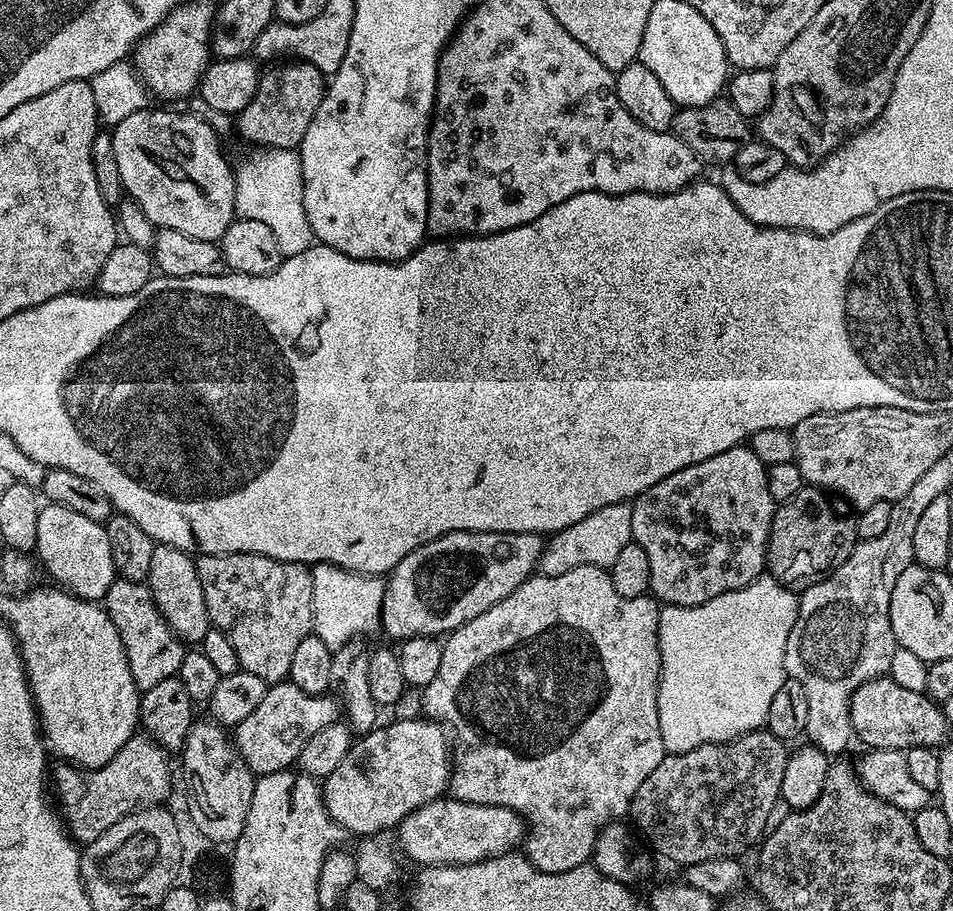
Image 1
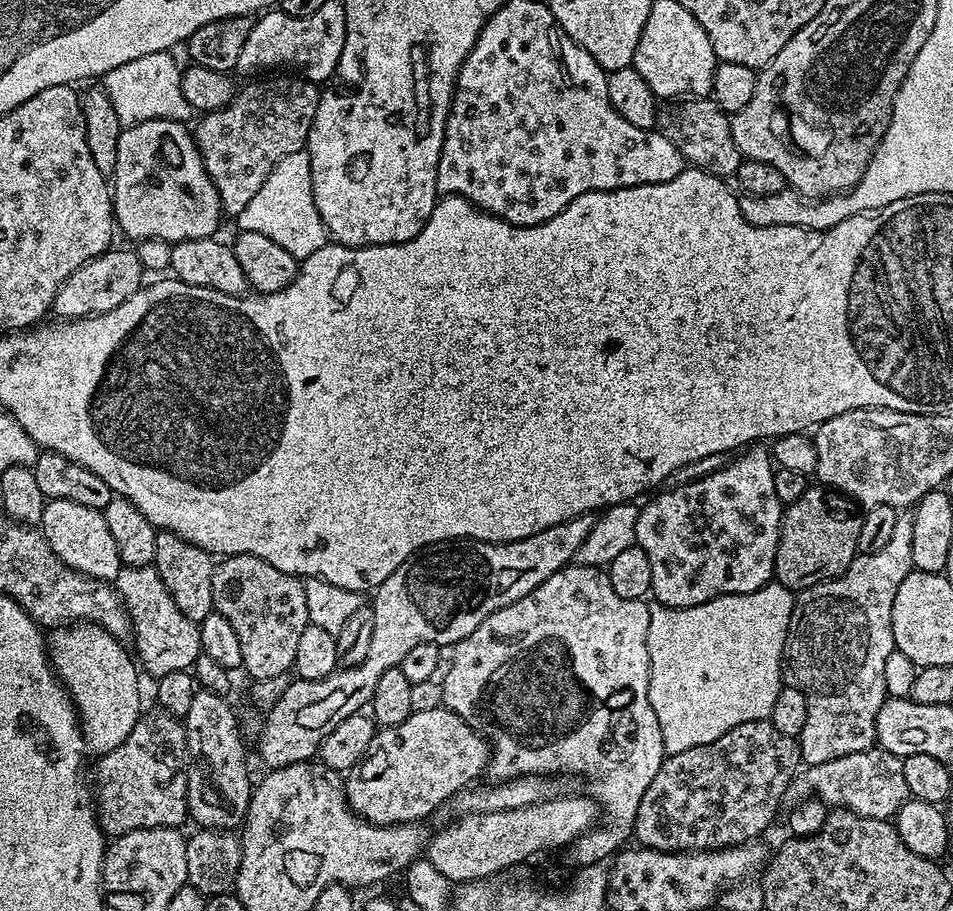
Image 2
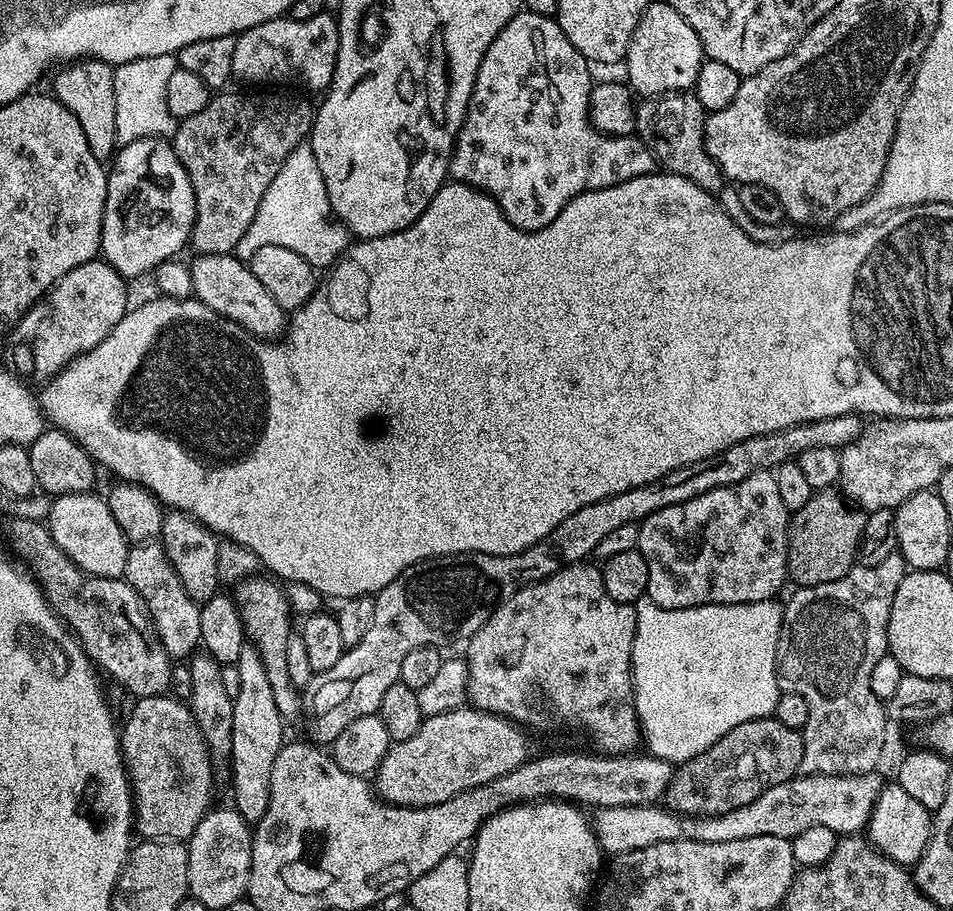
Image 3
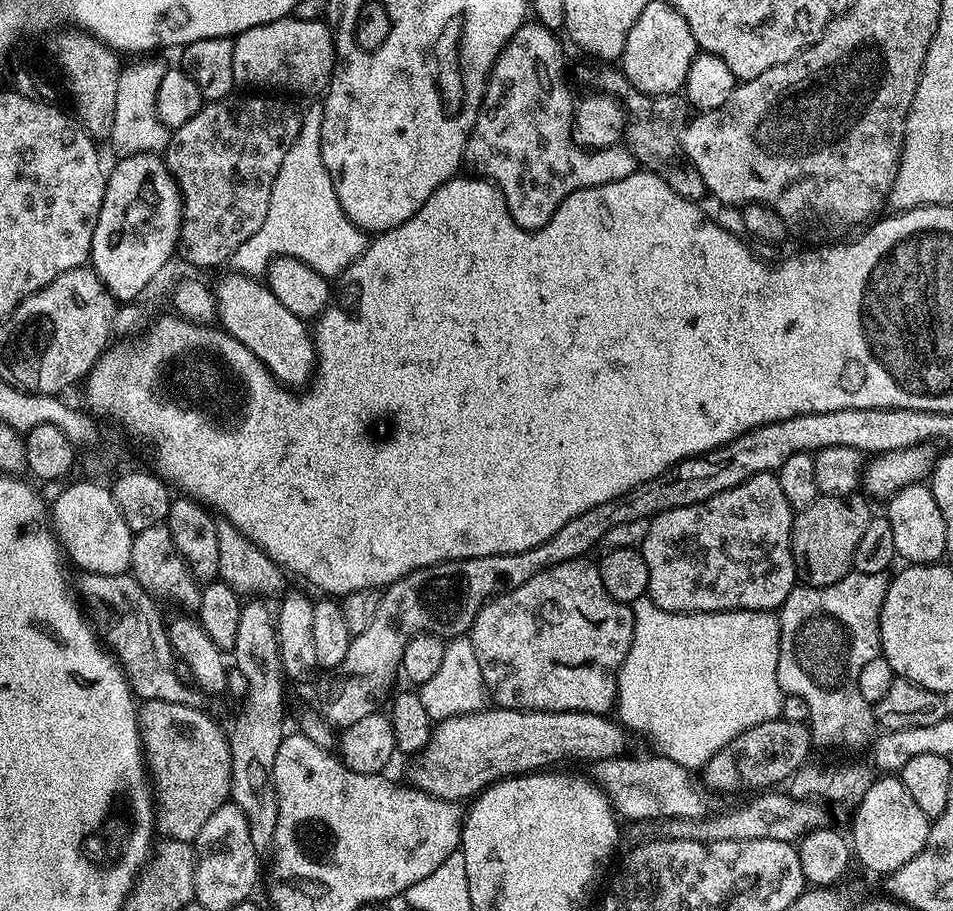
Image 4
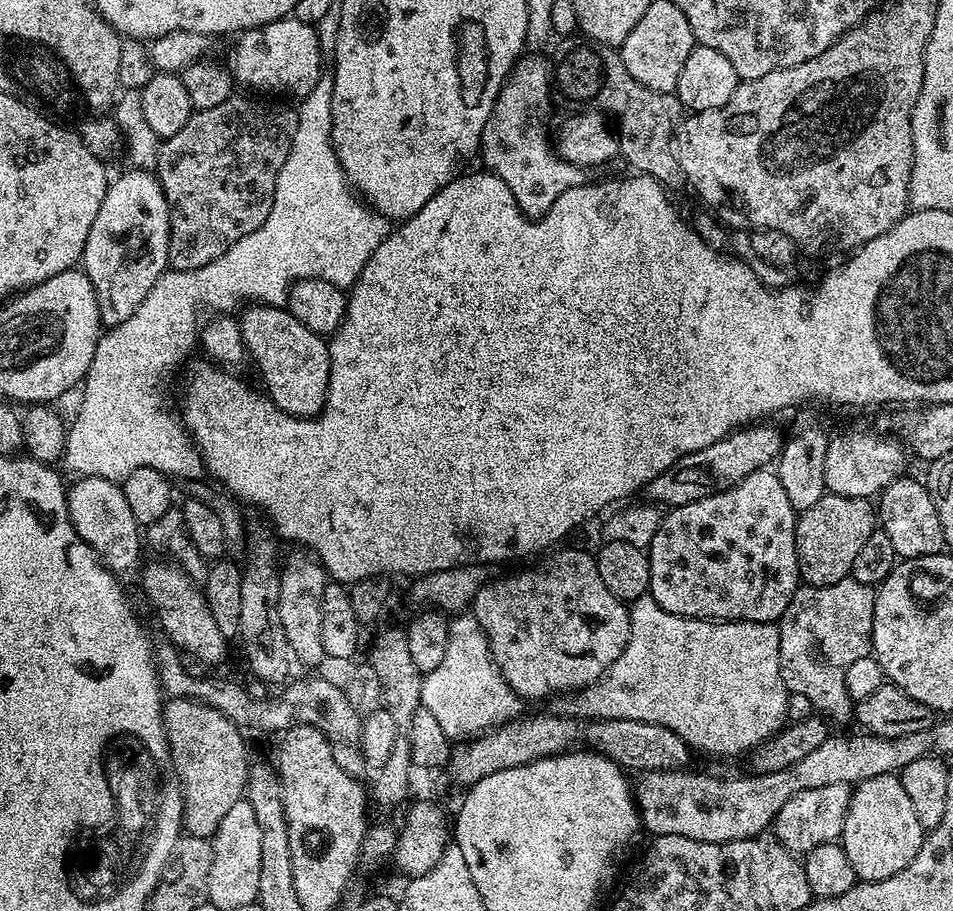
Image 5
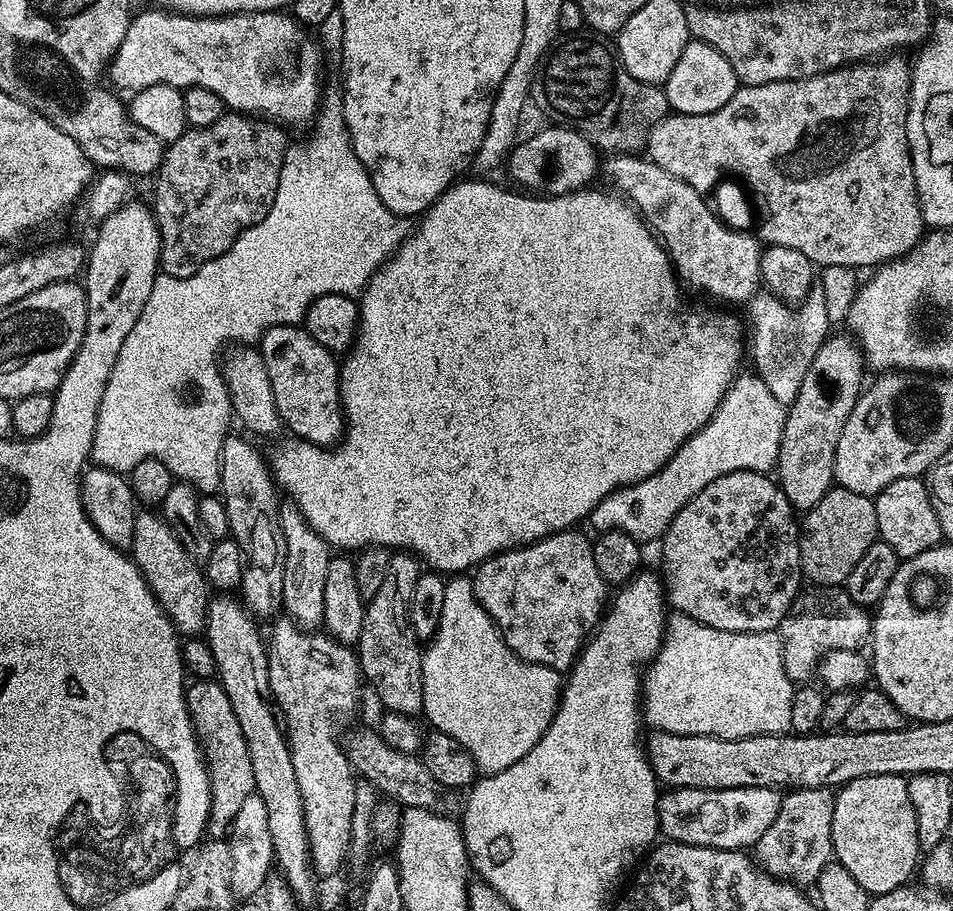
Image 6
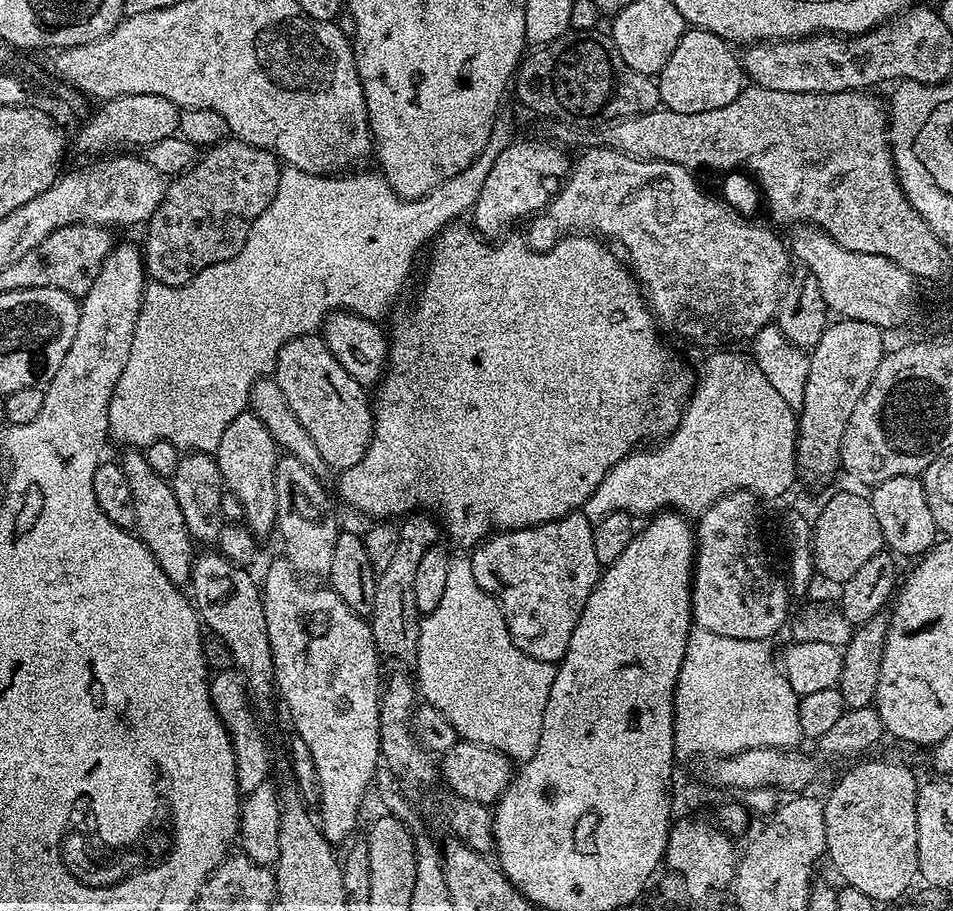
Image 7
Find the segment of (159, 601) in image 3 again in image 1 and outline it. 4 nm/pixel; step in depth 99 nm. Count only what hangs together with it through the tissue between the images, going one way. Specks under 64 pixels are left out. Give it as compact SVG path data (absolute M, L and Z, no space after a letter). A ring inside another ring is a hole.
M117 578L110 590L106 590L102 607L108 612L110 621L114 622L114 627L118 630L122 646L125 647L130 674L133 675L141 693L179 673L186 645L172 633L172 627L158 610L147 583Z

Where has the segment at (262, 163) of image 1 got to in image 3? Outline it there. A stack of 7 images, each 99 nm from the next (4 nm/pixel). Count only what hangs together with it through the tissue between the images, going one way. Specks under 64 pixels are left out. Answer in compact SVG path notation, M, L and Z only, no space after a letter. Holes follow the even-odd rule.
M305 142L288 155L286 162L282 162L282 170L274 174L274 182L270 182L270 190L266 190L258 214L254 214L254 222L250 222L250 230L242 234L235 255L248 262L262 246L286 246L286 250L302 254L313 268L323 270L339 260L349 243L348 229L332 212L326 182L322 182L322 170L318 170L311 143Z

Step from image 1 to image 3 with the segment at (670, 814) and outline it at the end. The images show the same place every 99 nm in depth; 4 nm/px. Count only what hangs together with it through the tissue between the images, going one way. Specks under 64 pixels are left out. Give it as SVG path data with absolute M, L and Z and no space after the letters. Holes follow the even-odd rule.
M774 716L742 722L702 754L673 771L664 795L665 803L671 811L680 815L717 816L729 813L749 805L772 786L791 780L800 769L803 753L803 733L783 726Z

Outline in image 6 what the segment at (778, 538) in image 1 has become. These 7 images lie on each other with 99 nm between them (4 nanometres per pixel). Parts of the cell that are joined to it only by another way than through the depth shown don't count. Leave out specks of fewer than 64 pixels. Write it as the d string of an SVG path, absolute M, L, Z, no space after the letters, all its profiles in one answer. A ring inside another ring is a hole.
M839 486L832 487L815 506L807 509L799 521L800 529L800 570L805 581L813 580L821 589L835 588L843 585L848 579L850 570L858 566L858 558L870 550L870 546L878 538L878 514L873 497L854 494L854 490L846 490Z

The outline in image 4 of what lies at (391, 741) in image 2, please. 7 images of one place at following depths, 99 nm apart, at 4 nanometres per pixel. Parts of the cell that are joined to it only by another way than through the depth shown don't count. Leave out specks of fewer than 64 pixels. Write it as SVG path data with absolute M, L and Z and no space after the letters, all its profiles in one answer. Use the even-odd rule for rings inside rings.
M499 706L471 712L465 716L451 716L433 727L427 748L419 753L415 761L415 787L443 800L464 802L483 792L490 784L507 780L509 776L523 776L530 772L548 770L553 766L563 765L560 764L563 760L615 760L617 756L623 756L629 751L629 733L623 724L615 719L608 719L612 718L595 712L538 712Z

